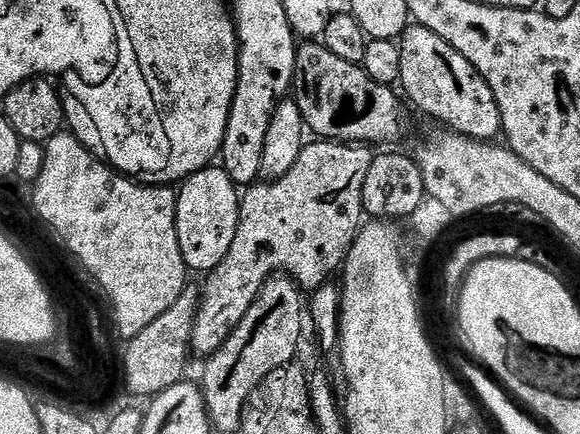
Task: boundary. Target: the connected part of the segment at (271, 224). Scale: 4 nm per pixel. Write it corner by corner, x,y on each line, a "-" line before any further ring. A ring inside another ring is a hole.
314,140
303,146
296,164
292,164
292,168
284,176
280,176
280,180
259,181
241,195
240,224
236,228
236,240
232,240
228,256
224,256
224,260
220,260
220,264
205,275
206,287
203,285
200,290
194,327
190,333
190,348
195,355
209,356
221,348
229,334
240,324
240,320
244,320
248,308
252,308
262,285
275,272
285,272
306,292
313,292
327,285
333,279
330,277
339,273
364,222
364,179
368,176
368,168
372,168
374,156
375,151
369,145

